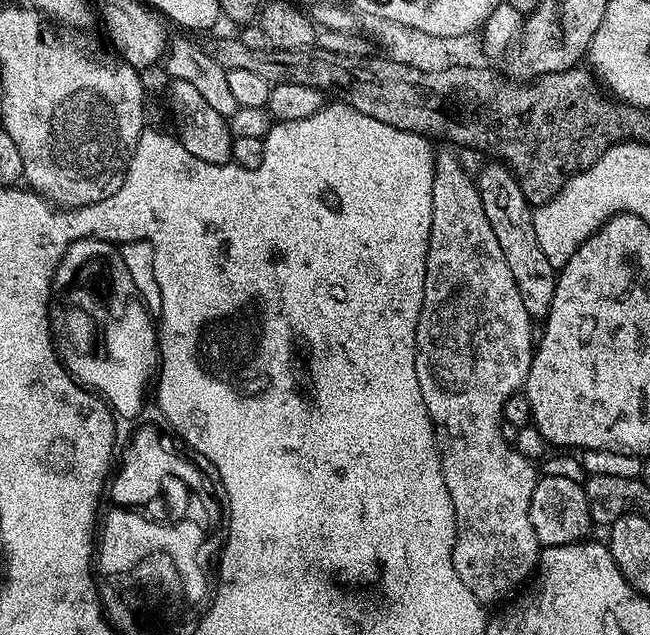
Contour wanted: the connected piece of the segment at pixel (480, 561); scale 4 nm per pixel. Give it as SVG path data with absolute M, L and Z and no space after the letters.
M437 151L432 165L432 221L426 254L426 286L416 327L416 369L418 370L418 386L422 390L422 398L426 402L426 410L430 414L432 428L436 432L436 447L440 450L442 478L446 482L446 490L450 490L450 502L454 502L454 518L456 519L456 541L452 551L454 570L458 578L462 578L462 586L466 586L466 590L470 590L470 594L474 594L476 600L485 606L491 606L495 600L502 599L507 592L515 593L517 591L515 588L528 575L531 577L537 571L540 562L542 545L538 534L534 534L534 526L530 523L530 498L534 494L534 486L538 479L537 465L527 460L509 441L504 439L501 417L506 400L523 389L528 377L534 351L534 332L532 336L534 320L529 316L526 306L522 306L522 294L518 294L514 274L510 274L510 266L506 266L506 258L502 255L502 246L498 246L498 238L494 238L494 230L490 230L490 222L486 219L486 210L482 210L482 198L478 194L473 177L470 172L468 176L467 170L460 165L459 158L455 156L457 153L452 152Z

